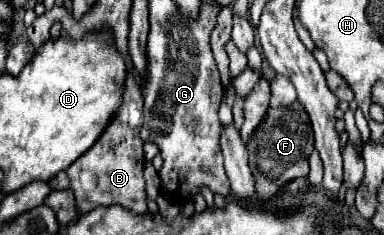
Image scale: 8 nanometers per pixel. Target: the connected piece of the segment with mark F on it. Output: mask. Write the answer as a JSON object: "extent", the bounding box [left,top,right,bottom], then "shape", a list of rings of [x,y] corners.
{"extent":[248,105,314,201],"shape":[[[302,105],[292,107],[270,107],[266,121],[258,127],[258,133],[248,143],[250,169],[256,177],[256,193],[262,201],[278,193],[278,189],[292,179],[308,175],[308,157],[314,151],[314,131],[310,129],[308,113]]]}

